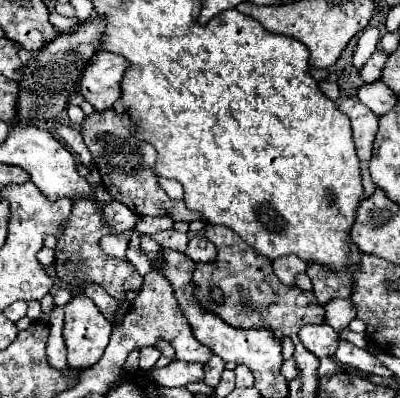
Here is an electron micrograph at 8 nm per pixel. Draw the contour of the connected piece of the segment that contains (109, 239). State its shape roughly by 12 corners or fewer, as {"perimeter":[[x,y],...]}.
{"perimeter":[[107,235],[101,239],[101,247],[107,255],[126,259],[126,250],[131,235]]}

